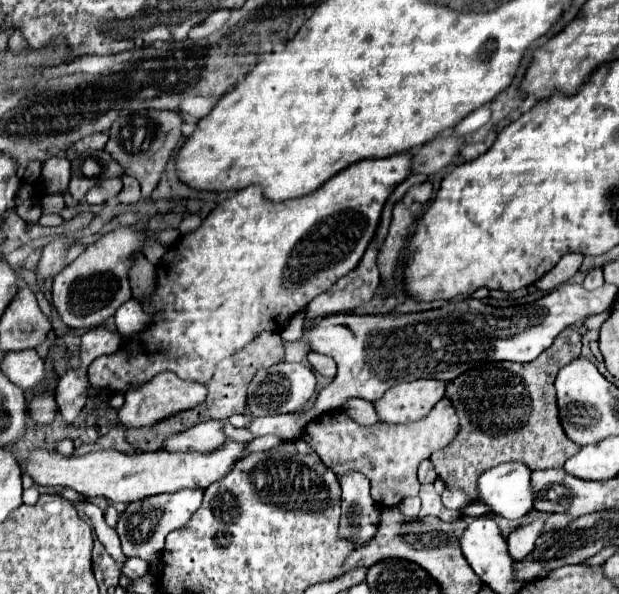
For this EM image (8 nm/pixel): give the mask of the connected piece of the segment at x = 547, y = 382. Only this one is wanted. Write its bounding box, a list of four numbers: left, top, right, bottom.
[430,327,580,493]

